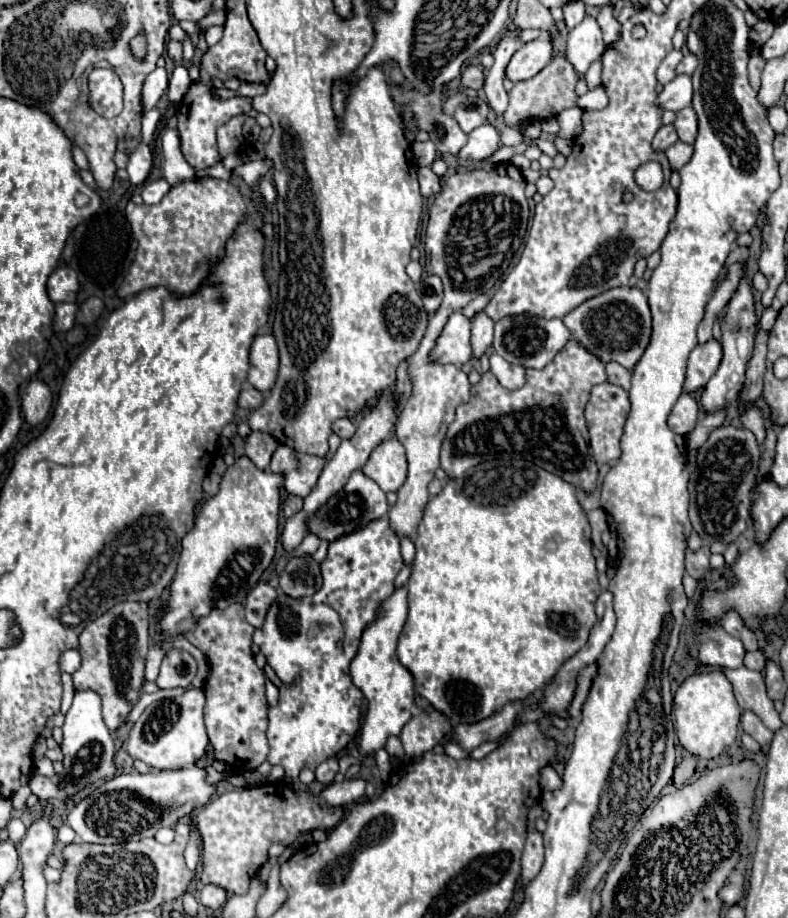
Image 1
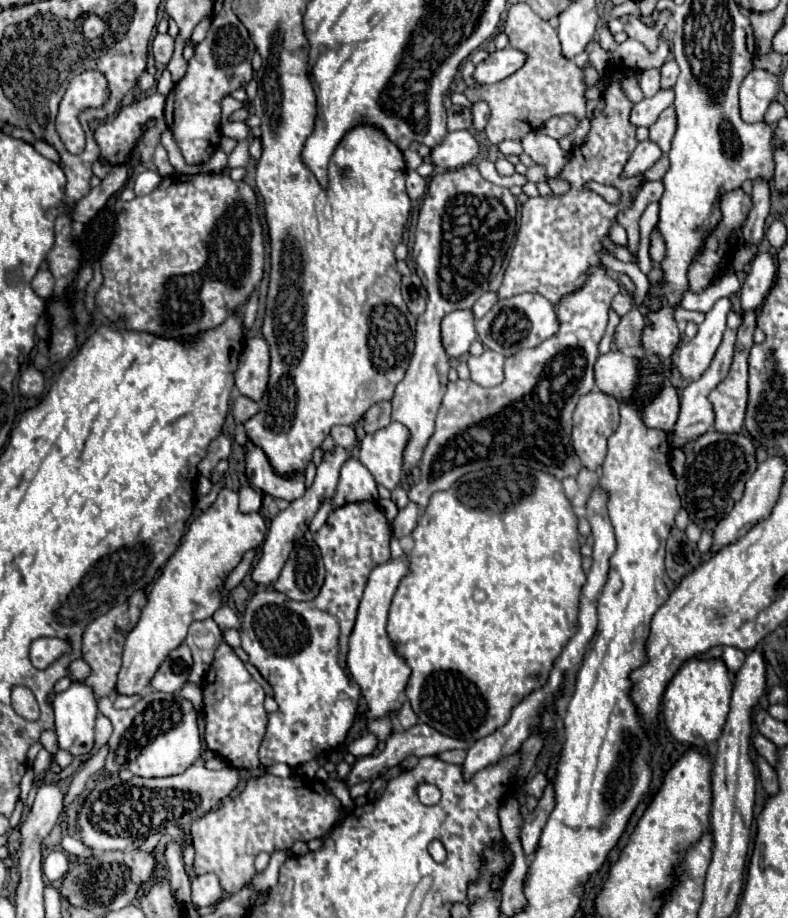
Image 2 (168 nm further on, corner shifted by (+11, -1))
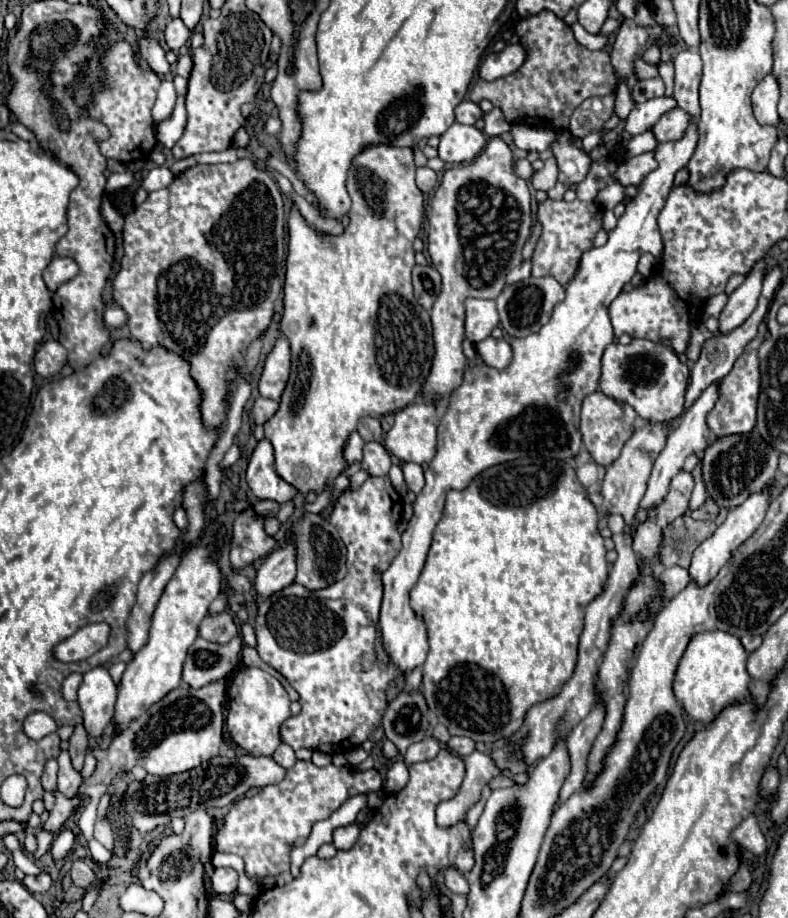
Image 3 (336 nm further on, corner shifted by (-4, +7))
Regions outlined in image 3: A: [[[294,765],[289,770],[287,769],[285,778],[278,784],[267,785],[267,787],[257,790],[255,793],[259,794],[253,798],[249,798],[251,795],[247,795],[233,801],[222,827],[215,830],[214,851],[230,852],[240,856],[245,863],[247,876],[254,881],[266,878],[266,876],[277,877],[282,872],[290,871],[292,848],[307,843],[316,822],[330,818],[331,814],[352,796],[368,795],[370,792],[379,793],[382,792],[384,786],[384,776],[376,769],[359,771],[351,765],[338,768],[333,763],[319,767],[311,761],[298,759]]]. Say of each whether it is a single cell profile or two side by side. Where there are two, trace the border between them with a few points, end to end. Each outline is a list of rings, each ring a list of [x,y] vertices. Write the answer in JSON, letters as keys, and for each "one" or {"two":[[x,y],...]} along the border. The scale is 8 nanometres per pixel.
{"A":"one"}

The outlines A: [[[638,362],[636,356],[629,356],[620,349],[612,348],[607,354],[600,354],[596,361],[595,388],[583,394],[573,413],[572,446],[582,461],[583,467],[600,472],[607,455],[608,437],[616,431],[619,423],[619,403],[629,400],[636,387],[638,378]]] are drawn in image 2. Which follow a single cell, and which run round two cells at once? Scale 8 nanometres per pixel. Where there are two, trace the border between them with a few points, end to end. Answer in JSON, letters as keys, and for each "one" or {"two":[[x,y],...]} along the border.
{"A":{"two":[[595,387],[610,393],[619,402]]}}

